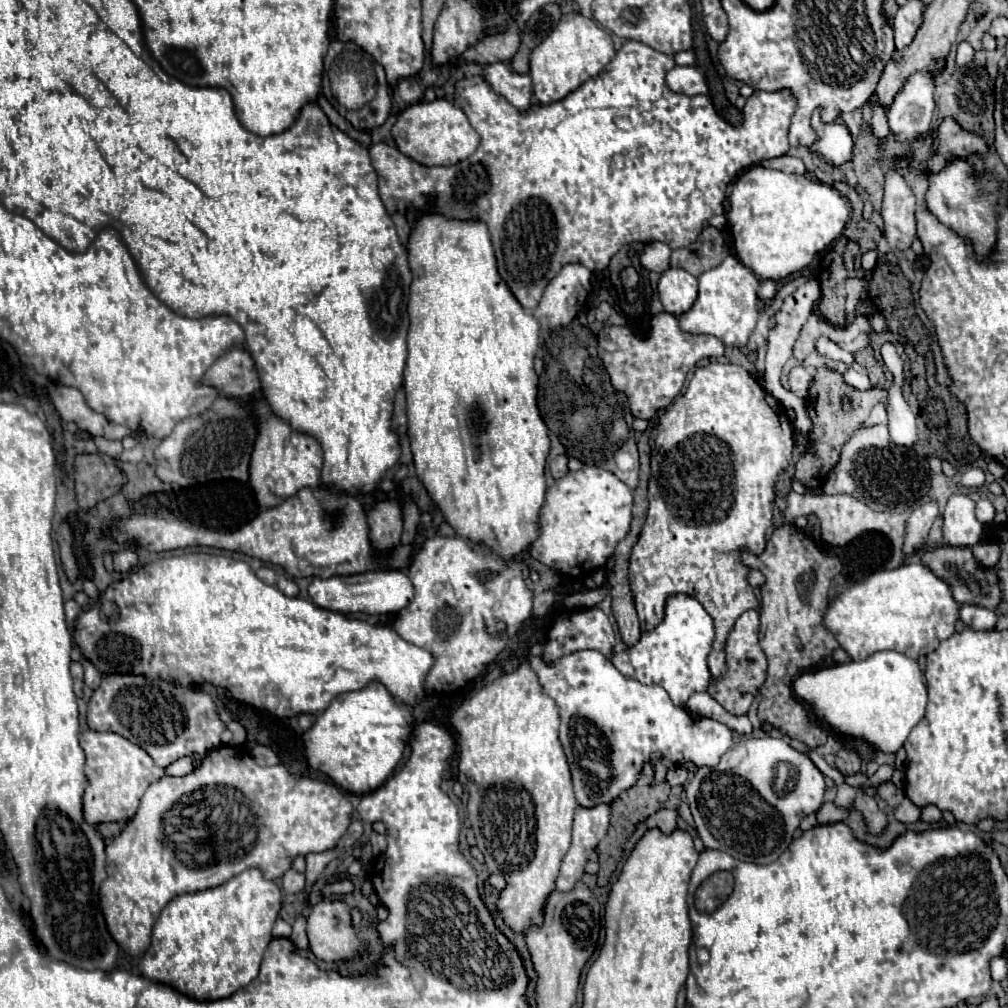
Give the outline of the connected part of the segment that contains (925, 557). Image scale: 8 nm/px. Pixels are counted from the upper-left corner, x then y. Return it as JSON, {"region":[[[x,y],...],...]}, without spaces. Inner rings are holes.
{"region":[[[922,548],[918,552],[922,564],[930,566],[932,572],[936,572],[940,578],[944,578],[950,588],[952,588],[952,594],[956,598],[958,604],[978,604],[978,606],[984,606],[984,608],[990,608],[990,610],[996,610],[1000,598],[1002,598],[1002,592],[998,588],[998,574],[996,574],[996,568],[980,568],[974,558],[972,558],[972,552],[970,548],[934,548],[934,550],[928,550],[928,548]]]}

